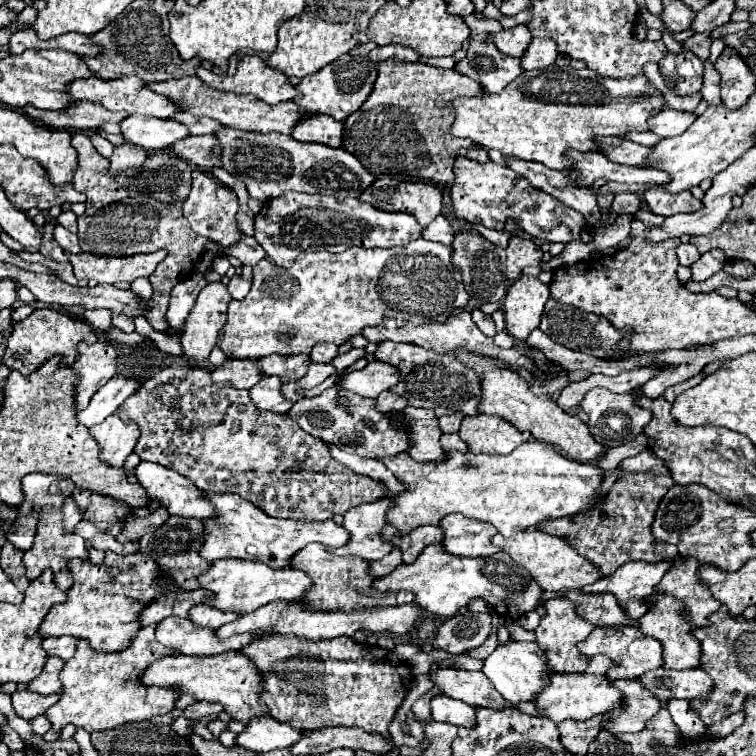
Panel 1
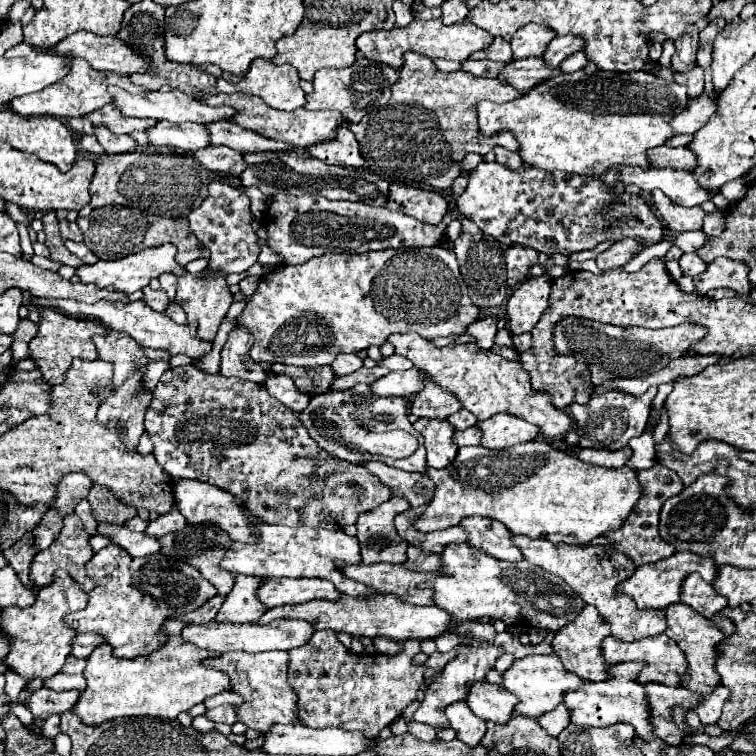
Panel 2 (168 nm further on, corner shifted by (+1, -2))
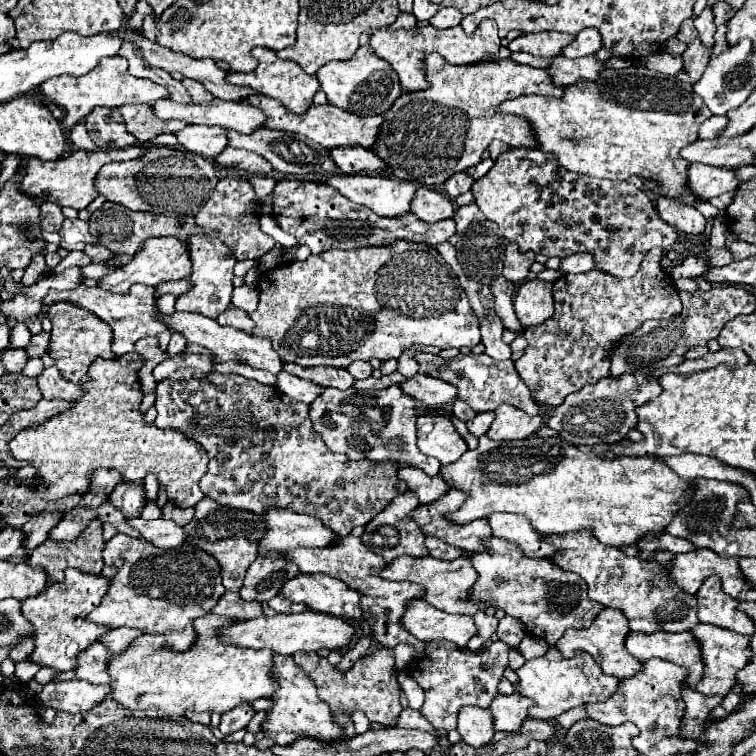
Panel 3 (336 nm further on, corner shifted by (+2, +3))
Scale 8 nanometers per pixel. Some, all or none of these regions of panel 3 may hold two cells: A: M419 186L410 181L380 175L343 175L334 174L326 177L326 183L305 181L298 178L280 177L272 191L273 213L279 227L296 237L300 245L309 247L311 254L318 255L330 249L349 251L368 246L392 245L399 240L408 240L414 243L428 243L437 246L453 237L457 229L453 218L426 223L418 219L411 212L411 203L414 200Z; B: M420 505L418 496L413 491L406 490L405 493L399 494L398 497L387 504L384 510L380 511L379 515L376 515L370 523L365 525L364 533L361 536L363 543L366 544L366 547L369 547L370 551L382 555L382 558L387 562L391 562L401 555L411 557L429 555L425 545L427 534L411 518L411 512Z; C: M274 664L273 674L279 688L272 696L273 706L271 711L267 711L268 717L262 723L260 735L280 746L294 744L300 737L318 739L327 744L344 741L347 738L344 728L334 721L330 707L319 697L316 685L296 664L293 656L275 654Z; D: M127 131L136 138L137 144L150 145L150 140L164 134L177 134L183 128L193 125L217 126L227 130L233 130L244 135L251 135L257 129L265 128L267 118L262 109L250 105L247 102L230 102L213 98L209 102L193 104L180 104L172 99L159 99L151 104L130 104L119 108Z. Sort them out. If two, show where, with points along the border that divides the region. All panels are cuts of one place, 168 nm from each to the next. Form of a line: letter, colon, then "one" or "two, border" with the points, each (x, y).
A: two, border (325, 183), (354, 202), (369, 207), (380, 216), (396, 217), (410, 212)
B: one
C: one
D: two, border (151, 104), (153, 112), (159, 118), (178, 119), (191, 123)

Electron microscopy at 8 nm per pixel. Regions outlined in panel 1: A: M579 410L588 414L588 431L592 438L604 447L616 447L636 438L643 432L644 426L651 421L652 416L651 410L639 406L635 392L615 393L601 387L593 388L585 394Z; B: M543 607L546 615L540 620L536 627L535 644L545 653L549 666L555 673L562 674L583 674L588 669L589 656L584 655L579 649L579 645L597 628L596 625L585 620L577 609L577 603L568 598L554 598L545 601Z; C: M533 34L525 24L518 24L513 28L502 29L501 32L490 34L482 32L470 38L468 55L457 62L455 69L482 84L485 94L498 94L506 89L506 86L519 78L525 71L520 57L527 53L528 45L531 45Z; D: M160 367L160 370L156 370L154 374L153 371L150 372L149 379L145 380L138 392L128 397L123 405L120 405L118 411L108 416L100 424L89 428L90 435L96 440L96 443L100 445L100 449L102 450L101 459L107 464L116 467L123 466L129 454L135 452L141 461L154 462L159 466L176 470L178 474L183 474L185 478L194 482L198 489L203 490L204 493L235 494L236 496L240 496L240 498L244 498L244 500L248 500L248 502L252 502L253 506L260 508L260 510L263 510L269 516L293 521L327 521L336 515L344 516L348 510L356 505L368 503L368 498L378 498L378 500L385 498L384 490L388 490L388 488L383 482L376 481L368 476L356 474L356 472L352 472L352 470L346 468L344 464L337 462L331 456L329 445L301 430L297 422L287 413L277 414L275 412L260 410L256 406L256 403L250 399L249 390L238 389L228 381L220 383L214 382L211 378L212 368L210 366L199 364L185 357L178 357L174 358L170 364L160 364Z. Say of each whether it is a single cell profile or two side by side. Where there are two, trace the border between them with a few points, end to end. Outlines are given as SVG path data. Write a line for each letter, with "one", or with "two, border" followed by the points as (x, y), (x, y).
A: one
B: one
C: two, border (493, 34), (492, 41), (503, 53), (519, 58)
D: two, border (116, 411), (126, 421), (132, 421), (140, 432), (135, 441), (133, 451)

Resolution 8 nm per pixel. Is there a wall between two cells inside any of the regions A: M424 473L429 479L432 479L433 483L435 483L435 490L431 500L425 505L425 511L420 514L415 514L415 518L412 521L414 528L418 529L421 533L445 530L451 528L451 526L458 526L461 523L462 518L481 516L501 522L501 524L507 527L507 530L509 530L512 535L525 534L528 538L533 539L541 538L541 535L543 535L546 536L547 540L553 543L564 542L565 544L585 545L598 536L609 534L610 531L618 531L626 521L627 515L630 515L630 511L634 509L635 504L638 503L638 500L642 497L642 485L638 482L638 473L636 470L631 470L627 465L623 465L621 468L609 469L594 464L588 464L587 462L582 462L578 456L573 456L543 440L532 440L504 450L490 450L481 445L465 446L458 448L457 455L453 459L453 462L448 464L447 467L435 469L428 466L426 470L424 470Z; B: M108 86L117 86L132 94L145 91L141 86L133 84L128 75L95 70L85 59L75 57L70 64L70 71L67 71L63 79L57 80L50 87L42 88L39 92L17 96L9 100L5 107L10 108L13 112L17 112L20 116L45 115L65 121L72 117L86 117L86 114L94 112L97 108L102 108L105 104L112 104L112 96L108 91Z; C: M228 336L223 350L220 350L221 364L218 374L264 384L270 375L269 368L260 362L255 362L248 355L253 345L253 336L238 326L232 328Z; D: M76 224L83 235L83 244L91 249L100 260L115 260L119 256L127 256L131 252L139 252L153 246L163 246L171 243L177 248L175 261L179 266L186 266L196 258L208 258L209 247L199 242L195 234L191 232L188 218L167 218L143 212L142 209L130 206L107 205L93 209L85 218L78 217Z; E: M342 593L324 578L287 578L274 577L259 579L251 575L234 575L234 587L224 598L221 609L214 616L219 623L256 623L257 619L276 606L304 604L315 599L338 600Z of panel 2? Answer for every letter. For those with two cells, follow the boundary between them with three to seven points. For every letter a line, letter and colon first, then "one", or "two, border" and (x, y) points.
A: one
B: one
C: one
D: one
E: two, border (261, 579), (256, 587), (255, 595), (268, 608)

